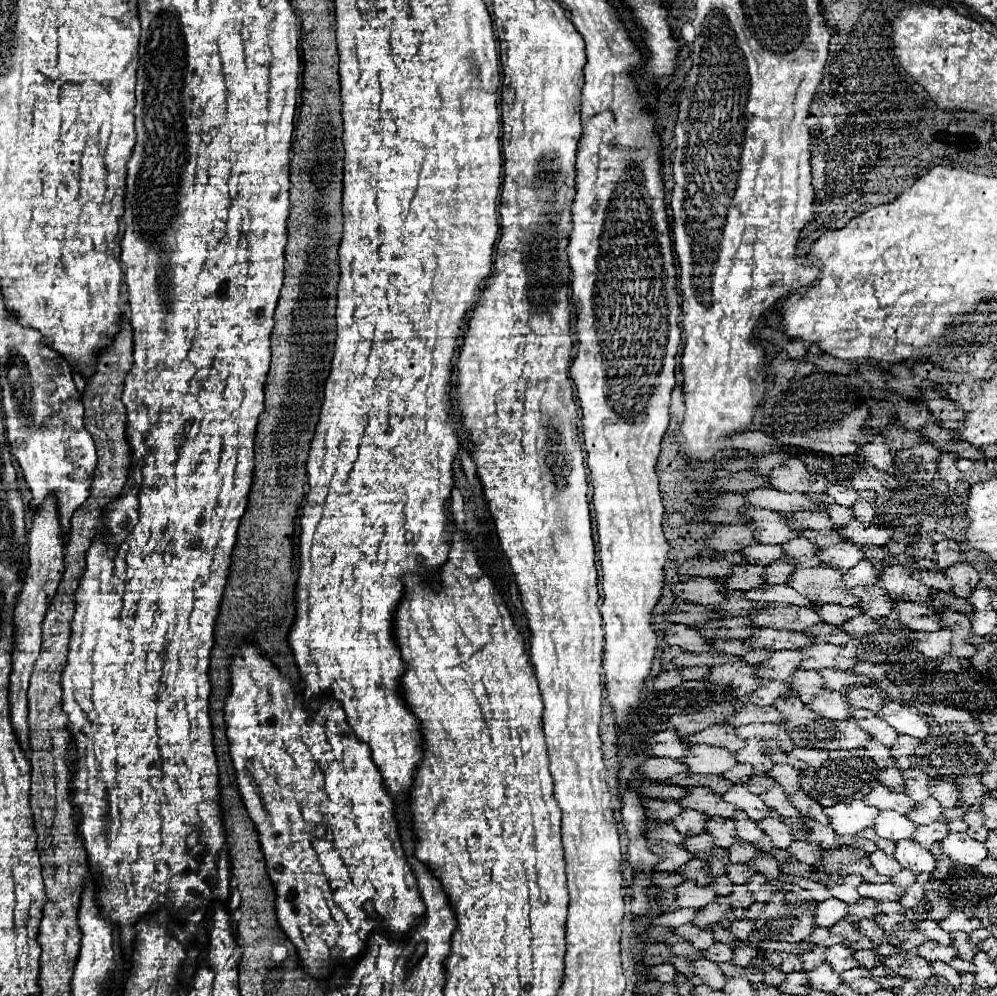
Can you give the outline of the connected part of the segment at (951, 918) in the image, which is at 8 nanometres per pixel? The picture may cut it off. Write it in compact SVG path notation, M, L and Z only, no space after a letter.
M954 910L946 918L940 920L940 928L946 932L972 932L972 930L980 928L980 920L968 912Z

